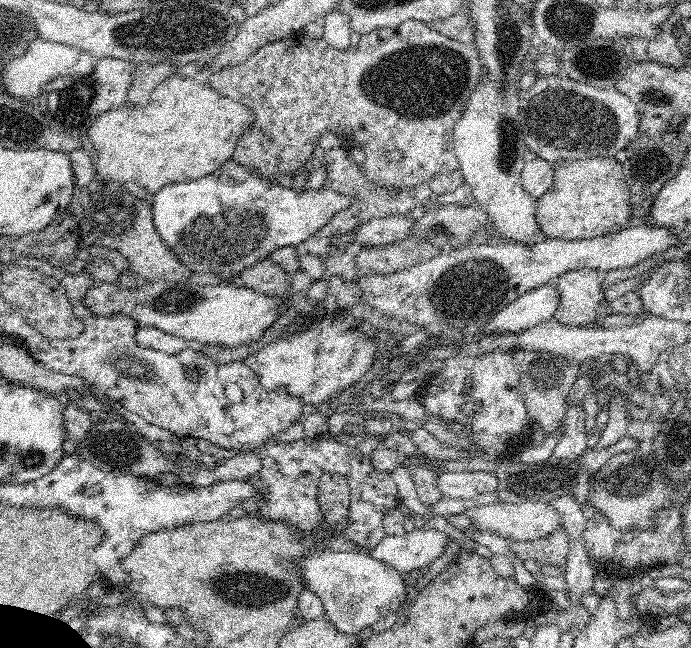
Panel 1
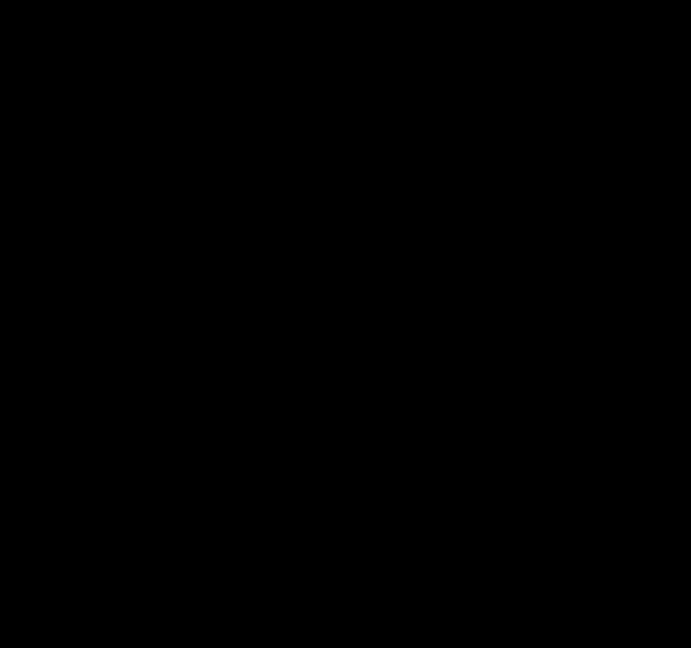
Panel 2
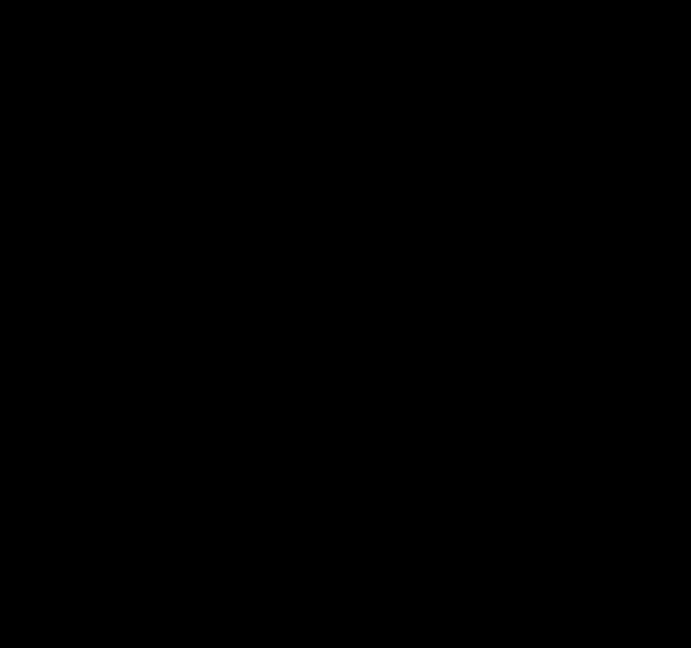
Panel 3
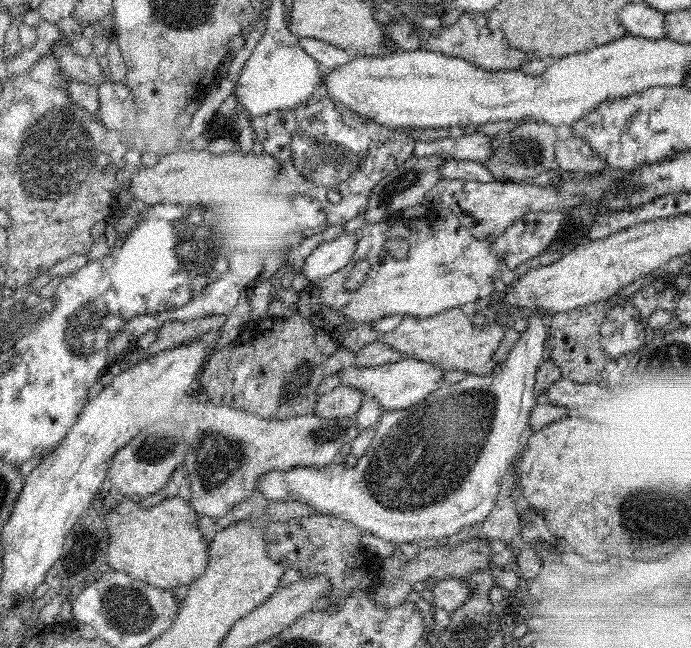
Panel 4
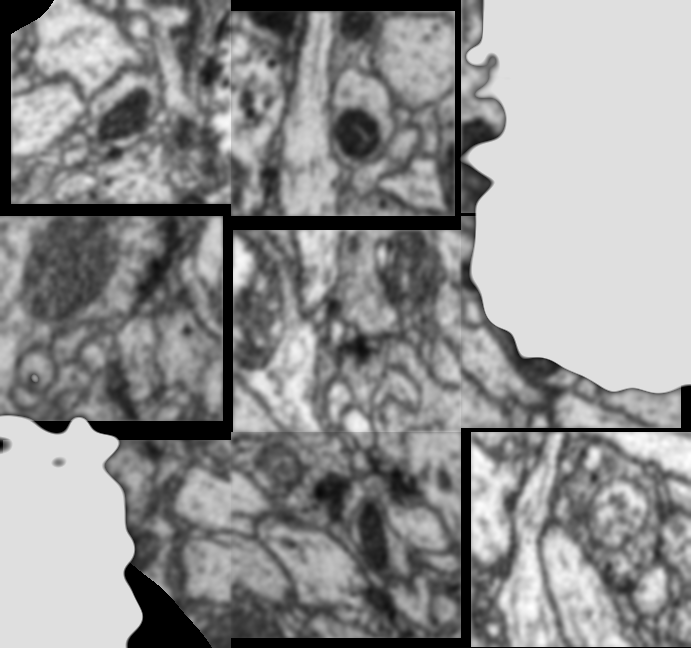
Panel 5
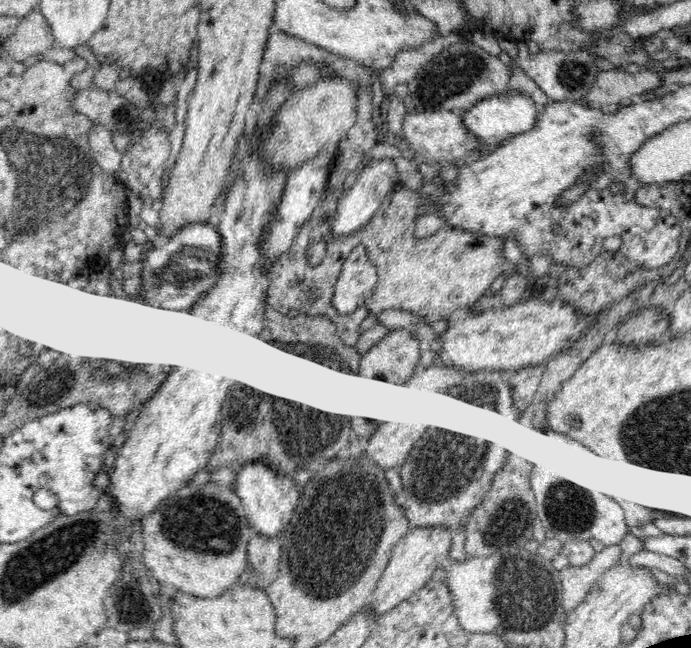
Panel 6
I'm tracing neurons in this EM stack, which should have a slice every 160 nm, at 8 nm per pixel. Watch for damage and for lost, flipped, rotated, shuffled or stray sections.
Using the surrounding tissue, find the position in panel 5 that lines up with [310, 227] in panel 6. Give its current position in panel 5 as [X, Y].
[330, 415]

